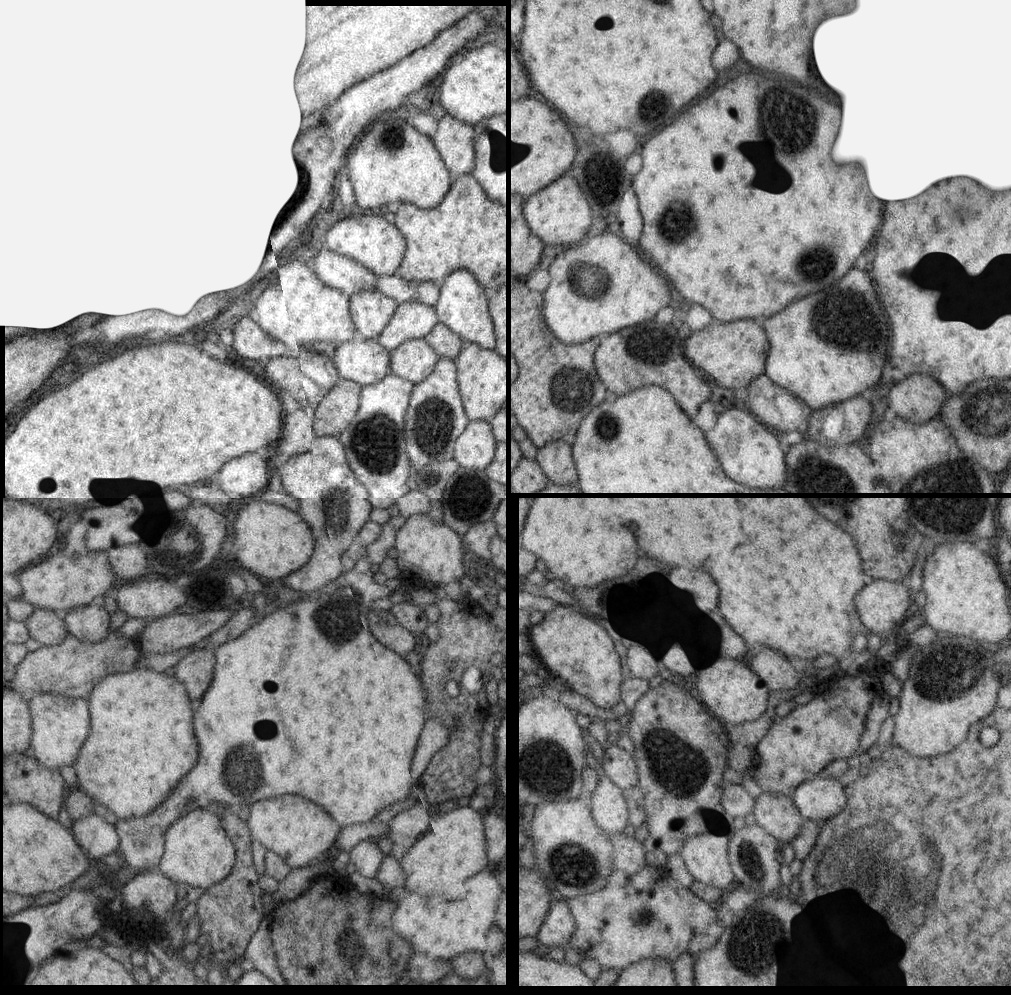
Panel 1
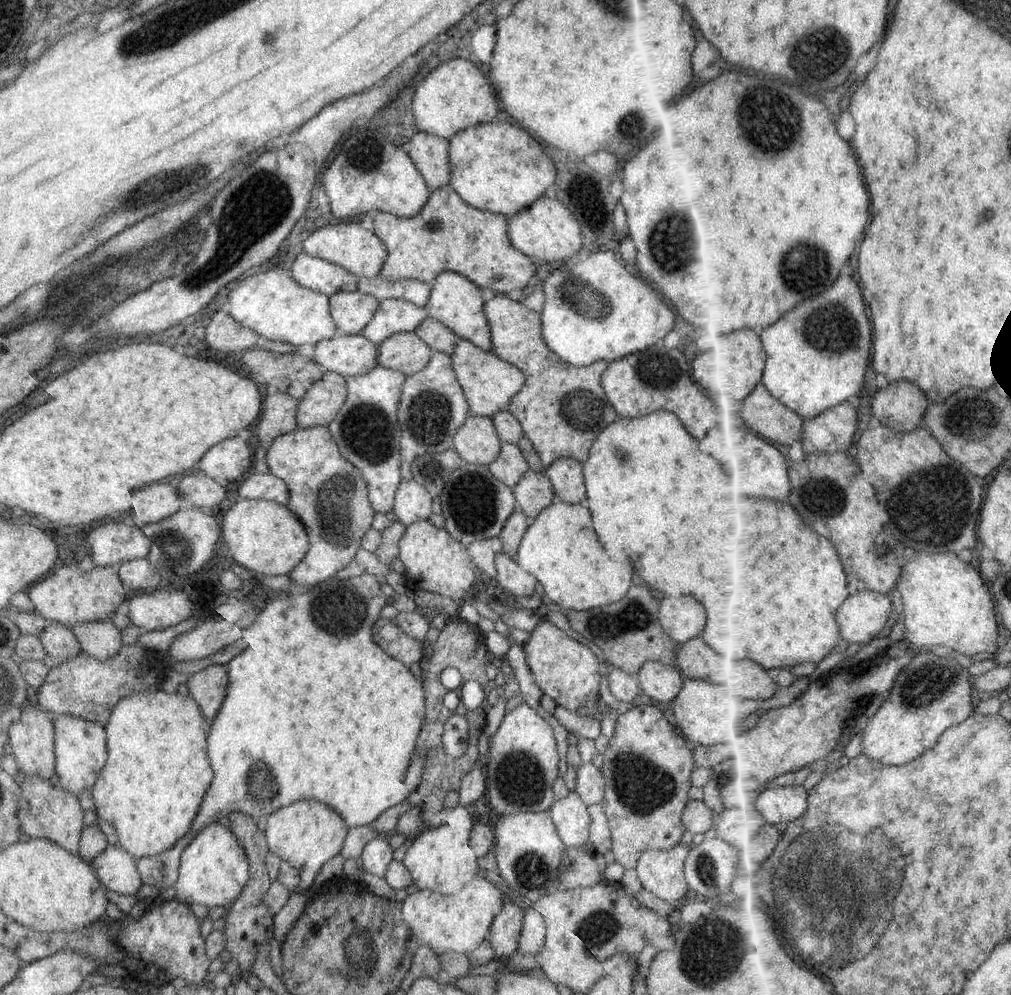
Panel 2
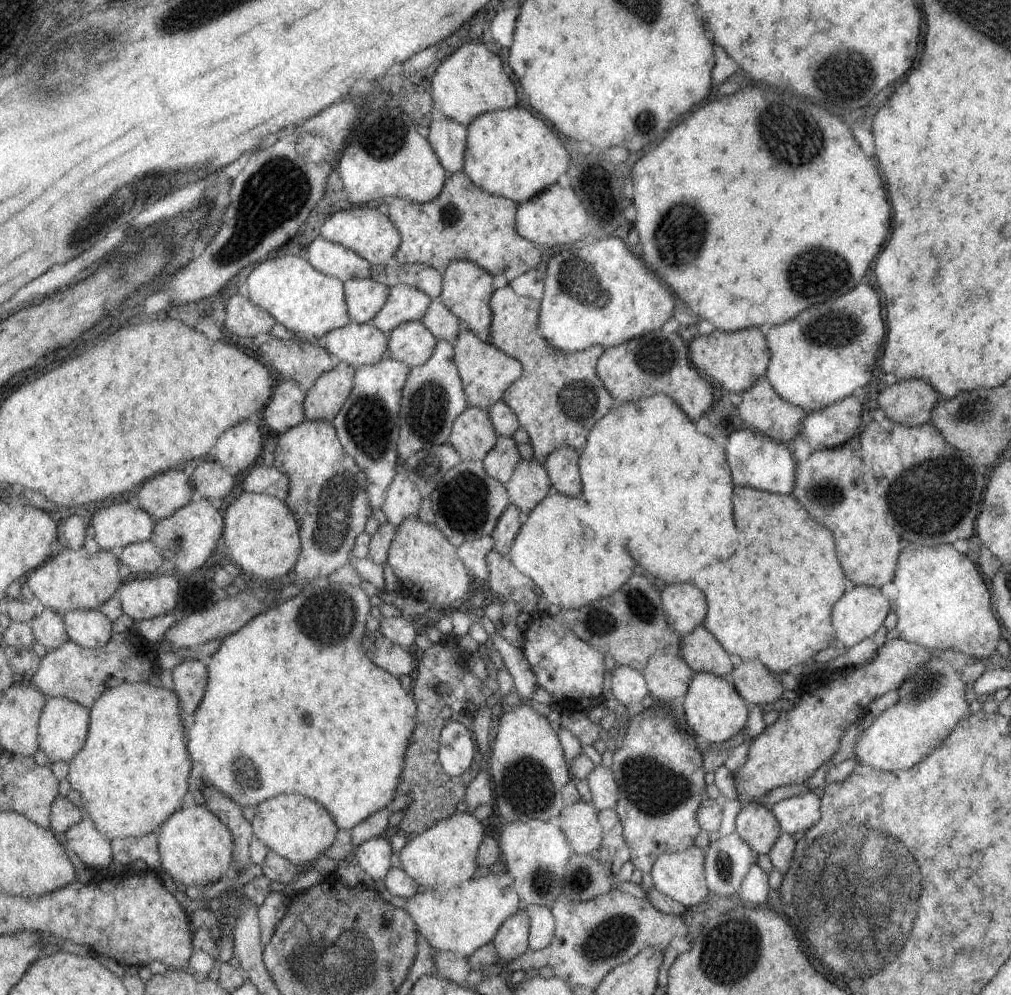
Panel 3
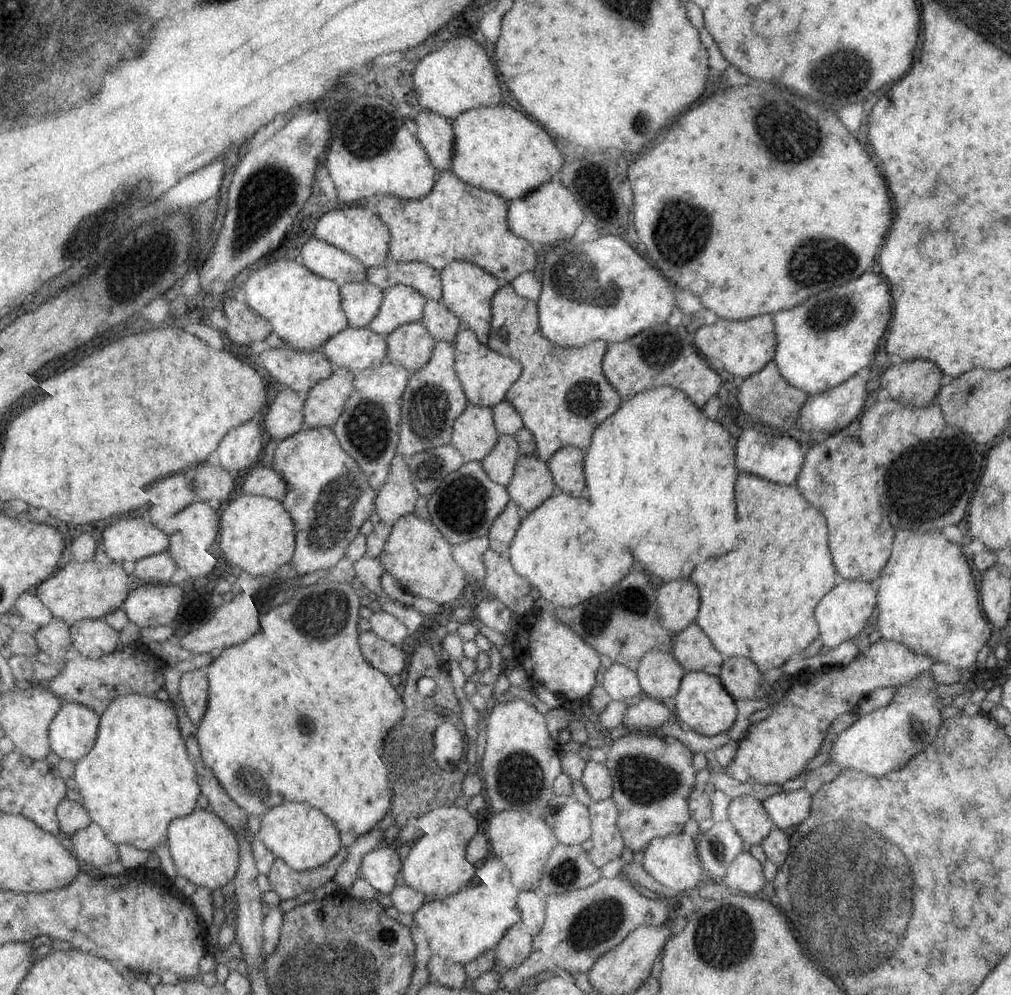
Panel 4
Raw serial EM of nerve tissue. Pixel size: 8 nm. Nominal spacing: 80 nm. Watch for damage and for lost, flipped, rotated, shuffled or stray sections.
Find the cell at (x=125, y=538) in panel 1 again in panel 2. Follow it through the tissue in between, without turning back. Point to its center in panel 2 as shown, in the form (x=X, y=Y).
(x=114, y=543)

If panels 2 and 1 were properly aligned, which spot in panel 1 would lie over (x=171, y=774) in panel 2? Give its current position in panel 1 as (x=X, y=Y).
(x=153, y=750)

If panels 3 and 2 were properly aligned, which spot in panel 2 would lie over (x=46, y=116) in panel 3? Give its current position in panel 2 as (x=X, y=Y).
(x=32, y=129)

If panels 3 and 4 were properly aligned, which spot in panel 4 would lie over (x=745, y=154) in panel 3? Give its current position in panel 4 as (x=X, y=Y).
(x=743, y=153)

